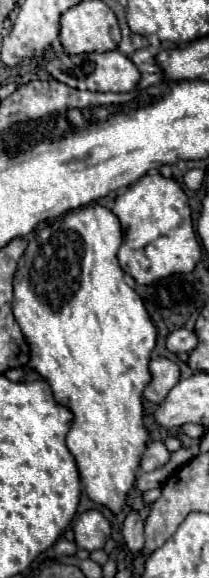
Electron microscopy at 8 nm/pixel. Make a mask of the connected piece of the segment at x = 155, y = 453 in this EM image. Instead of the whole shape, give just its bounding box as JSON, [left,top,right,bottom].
[141,442,171,472]

